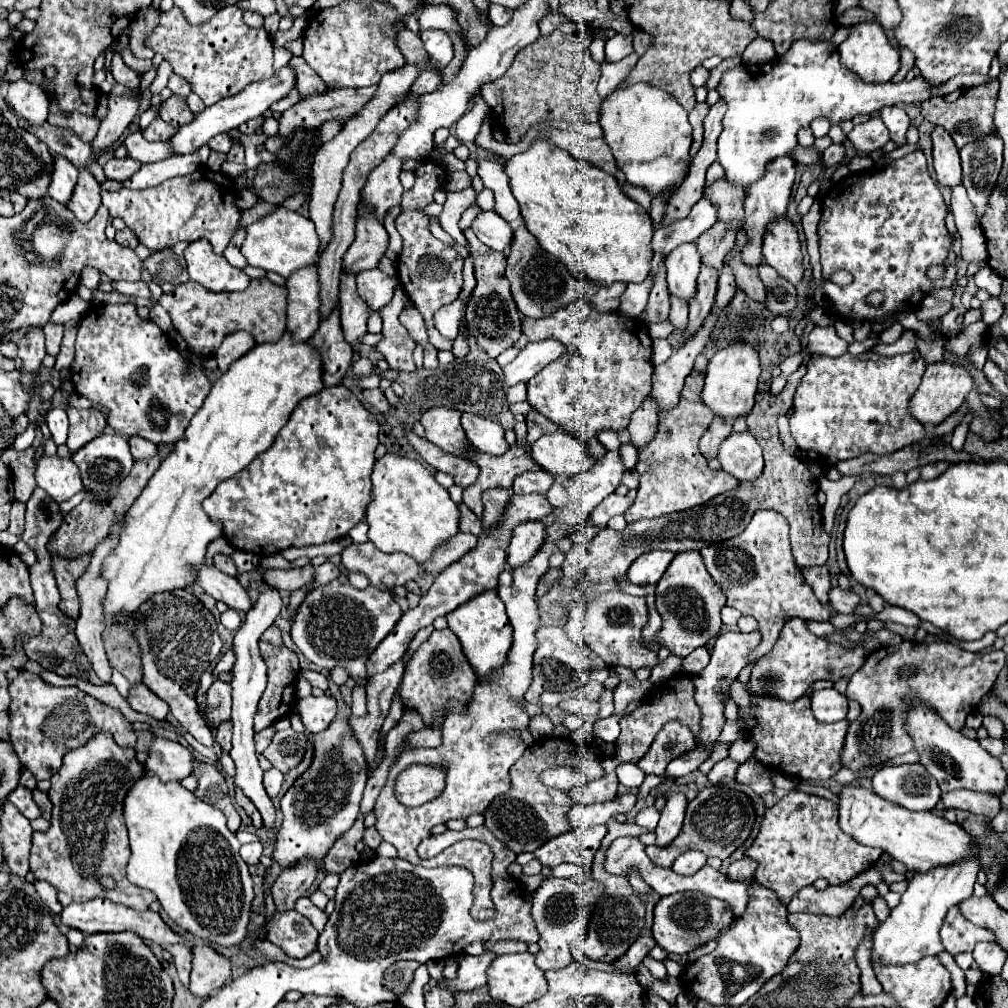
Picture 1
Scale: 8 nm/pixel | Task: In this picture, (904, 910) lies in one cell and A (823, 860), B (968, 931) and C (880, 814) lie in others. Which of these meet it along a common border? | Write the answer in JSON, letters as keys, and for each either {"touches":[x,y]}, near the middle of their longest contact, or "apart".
{"A":"apart","B":{"touches":[942,925]},"C":{"touches":[944,864]}}

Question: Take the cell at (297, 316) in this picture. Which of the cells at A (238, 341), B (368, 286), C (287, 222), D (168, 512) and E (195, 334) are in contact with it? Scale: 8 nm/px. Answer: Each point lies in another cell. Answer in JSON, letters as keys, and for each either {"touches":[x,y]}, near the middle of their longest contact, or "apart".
{"A":"apart","B":"apart","C":{"touches":[302,267]},"D":{"touches":[296,340]},"E":{"touches":[287,307]}}

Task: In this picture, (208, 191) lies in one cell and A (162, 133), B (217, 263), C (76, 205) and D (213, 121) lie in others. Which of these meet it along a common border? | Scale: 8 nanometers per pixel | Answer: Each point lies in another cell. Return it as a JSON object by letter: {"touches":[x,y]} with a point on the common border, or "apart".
{"A":"apart","B":{"touches":[209,243]},"C":{"touches":[100,196]},"D":"apart"}

